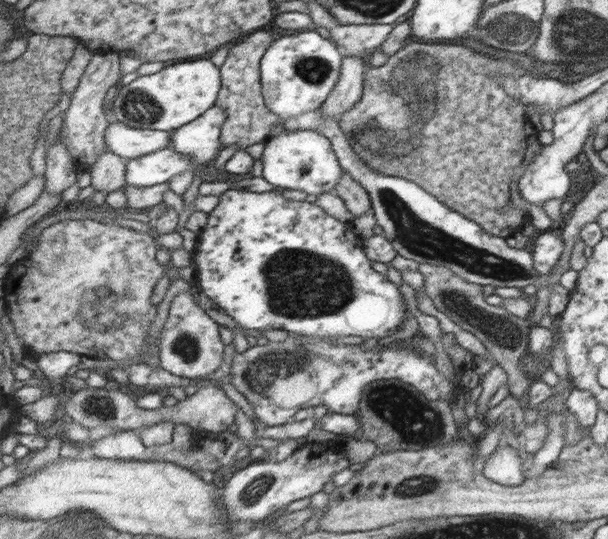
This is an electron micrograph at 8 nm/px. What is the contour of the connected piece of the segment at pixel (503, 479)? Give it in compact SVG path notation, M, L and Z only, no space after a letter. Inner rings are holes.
M496 446L495 451L486 459L479 473L494 483L510 487L520 484L525 477L526 464L510 446Z

